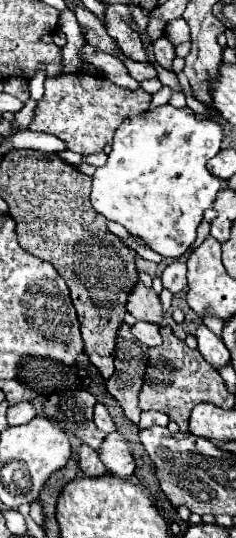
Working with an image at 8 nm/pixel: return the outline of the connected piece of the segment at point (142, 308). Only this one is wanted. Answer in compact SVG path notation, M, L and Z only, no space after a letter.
M138 282L138 286L134 288L134 294L130 294L130 306L126 308L132 316L136 316L136 320L144 320L152 324L162 324L164 320L164 308L160 304L158 294L142 286L142 282Z

